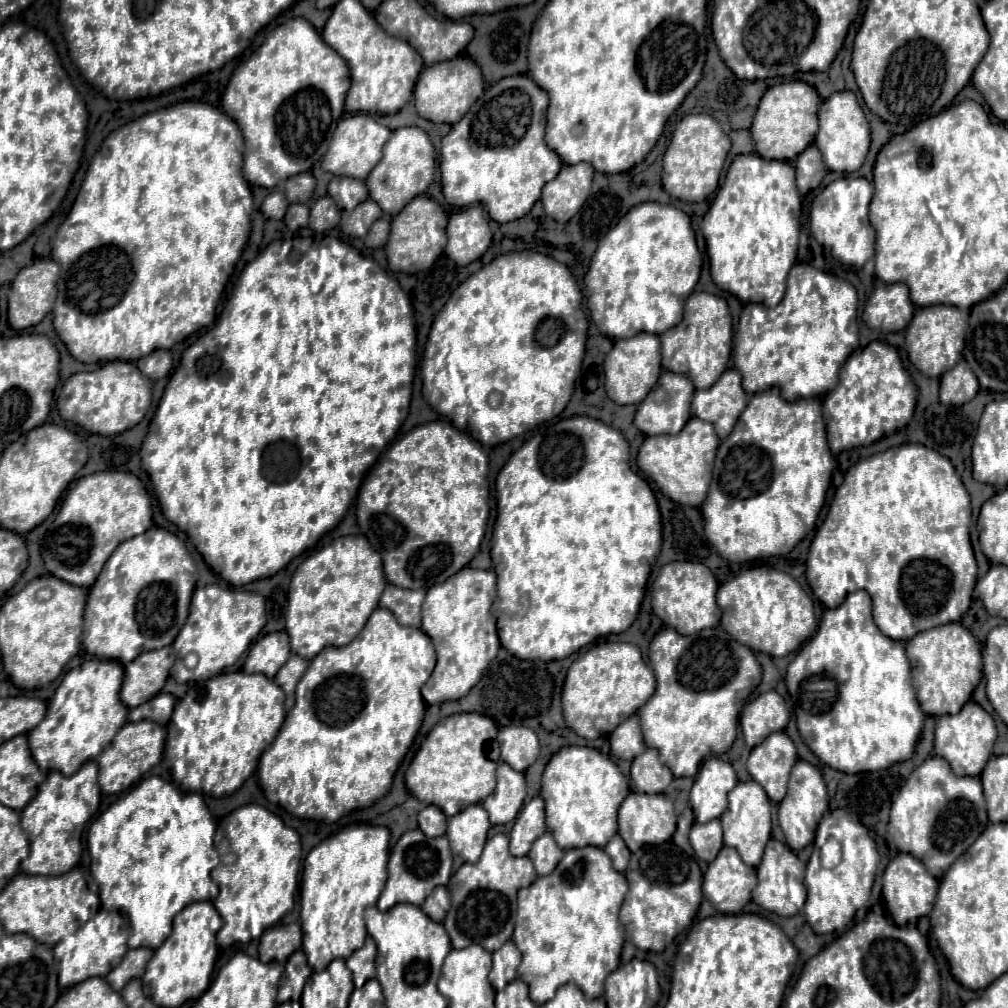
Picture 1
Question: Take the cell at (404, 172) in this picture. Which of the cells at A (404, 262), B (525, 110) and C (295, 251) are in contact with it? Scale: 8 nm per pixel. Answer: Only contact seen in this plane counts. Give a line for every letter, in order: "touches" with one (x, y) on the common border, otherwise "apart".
A: touches (407, 203)
B: touches (438, 156)
C: apart

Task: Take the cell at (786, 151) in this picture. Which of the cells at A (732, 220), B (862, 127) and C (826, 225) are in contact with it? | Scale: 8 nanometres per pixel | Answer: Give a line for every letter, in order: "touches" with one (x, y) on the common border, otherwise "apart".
A: touches (774, 159)
B: touches (818, 122)
C: apart

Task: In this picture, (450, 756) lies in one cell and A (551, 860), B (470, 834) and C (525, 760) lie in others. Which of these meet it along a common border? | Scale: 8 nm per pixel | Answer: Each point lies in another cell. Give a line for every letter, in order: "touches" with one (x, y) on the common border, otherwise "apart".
A: apart
B: touches (465, 808)
C: touches (498, 744)

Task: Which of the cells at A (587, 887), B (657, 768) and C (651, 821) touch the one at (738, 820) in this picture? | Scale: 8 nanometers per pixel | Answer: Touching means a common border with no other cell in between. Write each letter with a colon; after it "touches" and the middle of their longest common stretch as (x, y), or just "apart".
A: apart
B: apart
C: apart

